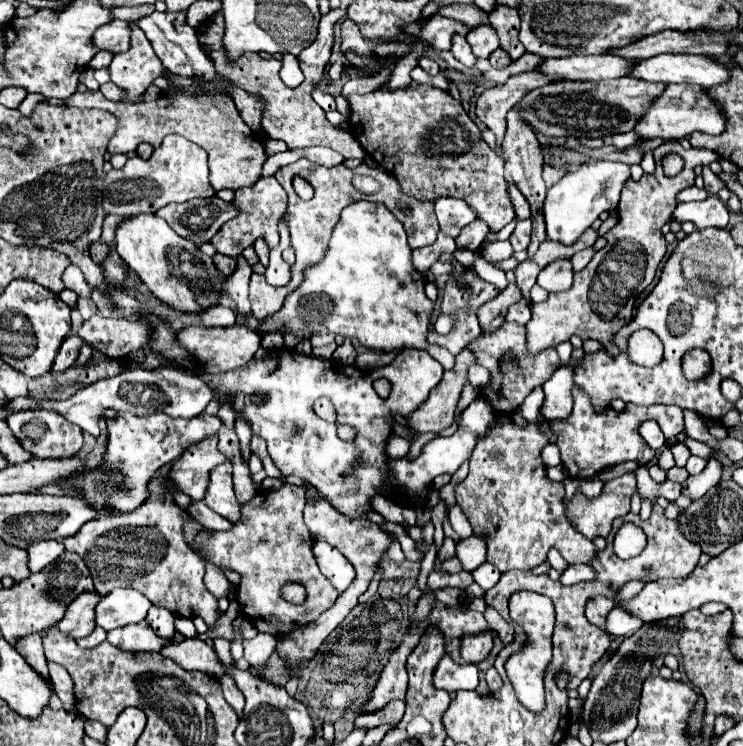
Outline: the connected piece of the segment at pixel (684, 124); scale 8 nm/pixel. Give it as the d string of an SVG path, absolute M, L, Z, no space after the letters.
M668 85L660 101L656 101L652 109L646 113L646 117L640 119L640 125L636 125L636 131L644 139L656 139L656 137L682 139L694 131L720 135L724 133L724 129L726 129L726 111L722 103L712 99L708 91L704 91L698 85Z

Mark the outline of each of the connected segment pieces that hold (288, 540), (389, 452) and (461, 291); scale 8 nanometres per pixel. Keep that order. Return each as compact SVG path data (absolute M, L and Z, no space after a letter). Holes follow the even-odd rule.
M290 483L274 491L258 493L254 499L242 505L242 517L230 531L212 531L210 543L202 547L202 555L208 557L210 563L240 573L236 599L242 613L248 615L262 633L290 633L284 629L284 625L306 625L336 601L334 585L320 573L310 551L312 537L302 521L302 511L306 505L304 493L306 491L302 487ZM292 581L306 587L308 597L304 605L290 605L280 597L282 585Z
M388 437L386 441L386 457L388 459L402 459L410 449L410 443L404 439L404 437Z
M464 267L462 275L460 275L462 281L446 281L446 287L444 287L444 297L442 297L440 313L442 313L442 315L448 315L448 317L454 319L454 327L452 327L452 331L450 331L448 335L428 333L428 337L426 337L430 345L440 345L440 347L448 349L452 355L458 355L458 353L466 347L466 343L468 343L472 337L476 337L476 335L480 333L480 325L478 325L476 309L482 307L486 301L494 299L494 297L500 293L500 289L498 289L496 285L486 283L484 279L480 279L480 277L476 275L476 271L472 271L472 269L468 271L468 269L470 269L470 267Z

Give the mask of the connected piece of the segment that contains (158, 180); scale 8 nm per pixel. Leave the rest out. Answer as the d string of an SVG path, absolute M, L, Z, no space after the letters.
M168 135L158 149L154 149L150 159L132 157L122 169L112 169L104 175L102 189L102 209L104 213L116 215L138 215L156 213L168 203L182 203L194 197L208 199L216 191L208 181L206 151L180 135Z

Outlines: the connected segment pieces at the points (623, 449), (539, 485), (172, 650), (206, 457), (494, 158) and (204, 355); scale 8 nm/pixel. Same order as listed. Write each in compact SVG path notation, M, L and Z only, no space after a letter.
M574 387L574 411L572 411L572 415L566 421L552 421L550 423L552 431L558 437L562 465L566 467L570 477L576 477L576 479L594 477L604 467L624 463L624 461L636 461L638 465L648 465L648 461L652 461L656 453L640 437L638 425L646 419L652 419L654 415L682 415L684 417L684 411L680 407L664 407L664 405L640 407L640 405L628 403L626 411L622 411L622 413L618 413L614 409L606 409L604 413L596 413L592 409L588 397L584 397L584 393L580 393L580 389Z
M516 423L494 425L488 437L482 437L476 443L476 449L470 457L470 473L468 477L456 487L456 501L472 525L474 535L482 535L486 539L486 561L496 565L500 573L522 569L530 571L546 561L548 551L554 547L560 555L570 563L592 563L596 557L596 547L590 539L580 537L564 517L564 483L550 481L546 475L546 465L540 457L542 449L548 445L546 435L532 423L526 427L518 427Z
M186 639L178 645L170 645L164 649L164 655L172 657L184 669L200 669L204 673L212 673L218 679L224 675L224 667L216 651L202 639Z
M210 437L200 445L192 445L170 469L168 479L180 493L186 493L192 501L200 501L208 487L210 469L224 463L226 457L218 451L218 437Z
M412 81L404 89L374 91L368 95L348 95L348 105L348 125L352 135L378 165L382 165L390 175L398 179L406 195L418 201L436 201L438 197L462 199L476 213L476 219L484 221L490 231L500 231L504 225L516 219L514 205L508 195L510 181L504 175L504 157L500 157L488 147L476 123L468 117L460 101L450 97L450 93L432 85L420 85Z
M232 325L232 327L184 327L178 333L178 341L210 371L210 373L218 373L218 371L232 371L232 369L240 369L246 367L256 351L260 349L260 335L252 329L248 329L246 325Z

